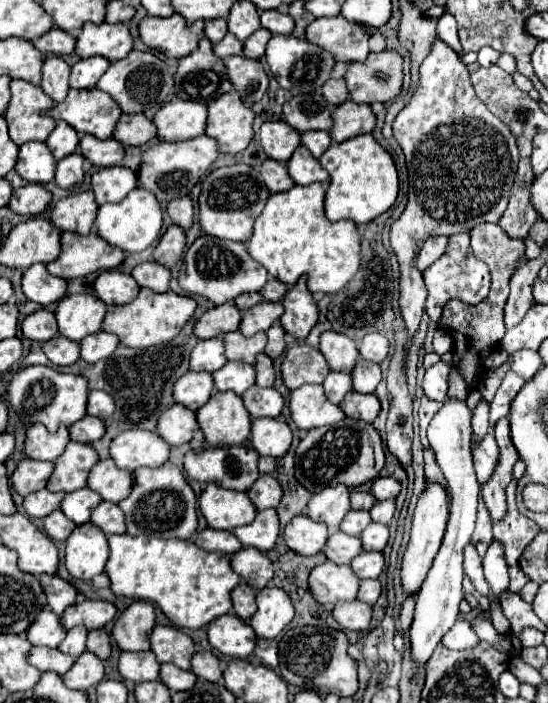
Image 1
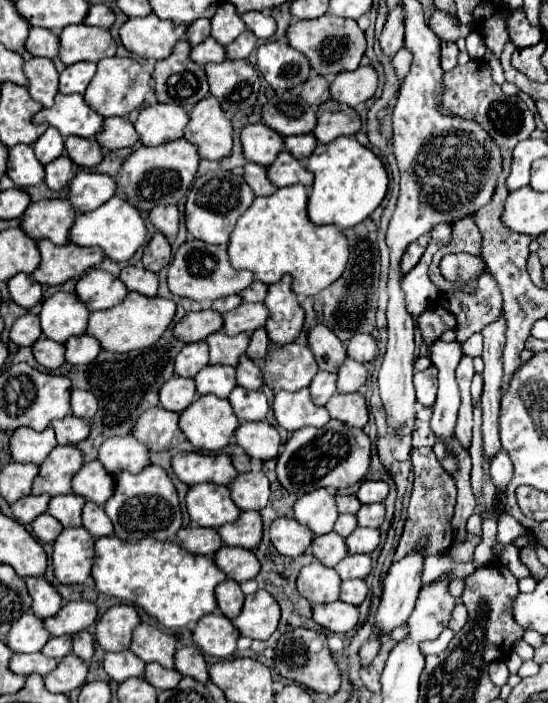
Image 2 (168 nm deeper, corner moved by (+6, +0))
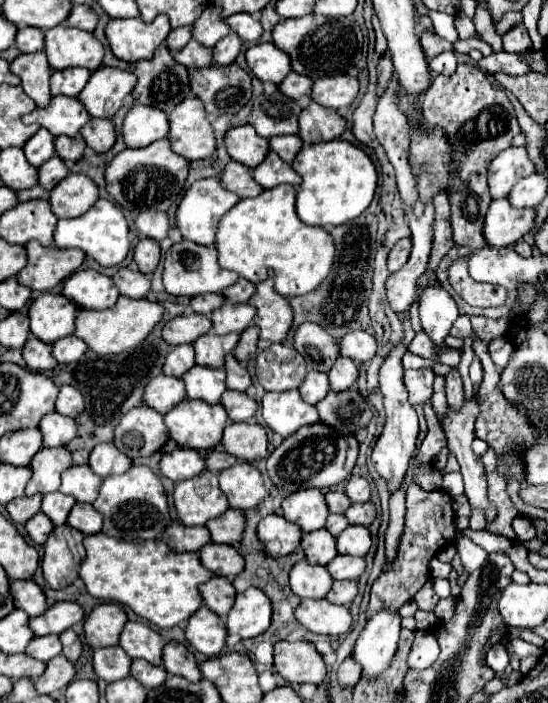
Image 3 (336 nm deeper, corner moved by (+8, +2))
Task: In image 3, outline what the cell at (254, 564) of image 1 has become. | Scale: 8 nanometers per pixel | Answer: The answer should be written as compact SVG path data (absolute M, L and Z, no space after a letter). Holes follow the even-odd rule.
M207 543L205 547L199 549L199 559L213 575L221 575L227 579L233 579L245 567L243 557L237 553L233 545Z

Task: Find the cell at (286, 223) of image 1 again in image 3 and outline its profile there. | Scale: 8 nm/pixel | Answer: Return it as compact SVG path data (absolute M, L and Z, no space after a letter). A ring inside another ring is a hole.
M277 185L273 189L261 191L253 199L239 199L237 205L233 205L223 217L217 227L217 239L215 247L219 253L219 265L223 269L239 273L239 277L249 279L251 283L261 283L267 279L269 269L273 271L275 291L283 297L297 297L305 295L319 287L319 283L325 279L325 275L331 269L333 257L335 257L335 245L331 235L323 227L309 227L299 221L295 213L295 189L291 185Z

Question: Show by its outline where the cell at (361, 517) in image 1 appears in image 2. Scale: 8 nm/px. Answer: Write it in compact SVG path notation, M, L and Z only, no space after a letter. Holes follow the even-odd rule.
M339 515L339 519L335 521L335 531L341 535L341 537L347 537L349 533L353 533L357 527L357 521L355 521L355 515Z

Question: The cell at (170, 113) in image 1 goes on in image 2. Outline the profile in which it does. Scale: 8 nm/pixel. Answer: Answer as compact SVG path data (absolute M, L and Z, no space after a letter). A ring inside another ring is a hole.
M175 103L149 105L141 109L135 121L135 129L141 137L141 143L147 147L181 139L185 127L187 127L187 109Z

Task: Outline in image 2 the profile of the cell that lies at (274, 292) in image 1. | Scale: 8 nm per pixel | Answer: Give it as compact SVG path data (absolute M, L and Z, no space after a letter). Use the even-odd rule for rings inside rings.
M255 281L255 283L251 283L251 285L241 293L241 297L243 297L245 301L261 303L263 297L267 297L267 285L263 285L261 281Z

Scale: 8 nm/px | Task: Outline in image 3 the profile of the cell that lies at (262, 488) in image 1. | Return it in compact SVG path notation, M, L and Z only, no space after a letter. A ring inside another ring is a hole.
M235 463L219 473L219 487L225 493L231 509L253 509L265 497L261 473L249 463Z

